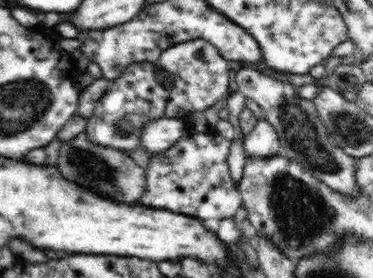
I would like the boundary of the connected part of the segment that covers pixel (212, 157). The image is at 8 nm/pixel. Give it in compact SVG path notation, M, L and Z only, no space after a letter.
M194 132L180 138L168 150L153 154L145 168L146 190L137 204L196 217L210 224L233 218L236 210L243 207L243 202L226 161L230 145L231 142L217 132Z

